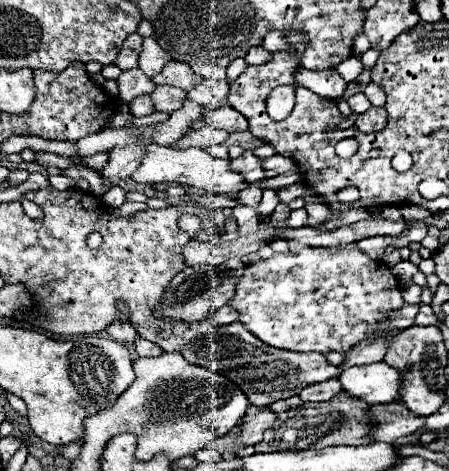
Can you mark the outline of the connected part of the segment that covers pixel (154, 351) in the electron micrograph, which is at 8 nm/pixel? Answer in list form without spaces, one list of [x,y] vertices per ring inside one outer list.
[[[145,338],[135,340],[135,350],[137,350],[139,356],[161,356],[163,354],[163,350],[157,344],[153,344],[153,342],[145,340]]]

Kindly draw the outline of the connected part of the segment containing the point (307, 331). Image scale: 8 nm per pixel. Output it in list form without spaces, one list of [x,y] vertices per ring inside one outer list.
[[[289,242],[286,252],[276,252],[271,258],[259,260],[245,268],[243,276],[237,280],[235,296],[229,300],[229,304],[239,312],[237,320],[245,324],[251,334],[273,348],[293,352],[345,354],[355,344],[359,344],[369,330],[385,328],[387,312],[401,308],[403,298],[399,282],[391,270],[383,262],[363,254],[355,244],[345,248],[327,248]]]

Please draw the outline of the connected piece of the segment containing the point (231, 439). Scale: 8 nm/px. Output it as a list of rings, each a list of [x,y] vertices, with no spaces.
[[[249,406],[243,420],[227,434],[227,438],[221,440],[221,452],[235,452],[243,446],[255,446],[257,442],[263,440],[265,430],[273,426],[277,420],[277,414],[271,412],[269,408],[257,408]]]

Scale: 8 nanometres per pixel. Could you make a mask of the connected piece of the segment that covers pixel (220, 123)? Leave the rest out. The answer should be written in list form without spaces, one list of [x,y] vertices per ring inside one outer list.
[[[223,104],[223,106],[207,112],[203,120],[205,120],[207,126],[223,128],[227,132],[247,130],[247,118],[245,116],[239,116],[239,112],[235,112],[235,108],[231,108],[229,104]]]

